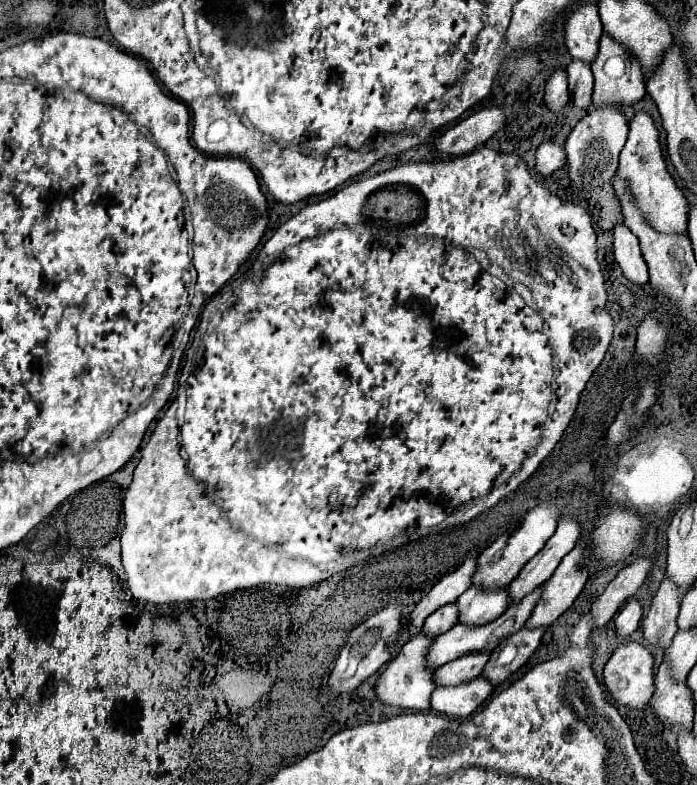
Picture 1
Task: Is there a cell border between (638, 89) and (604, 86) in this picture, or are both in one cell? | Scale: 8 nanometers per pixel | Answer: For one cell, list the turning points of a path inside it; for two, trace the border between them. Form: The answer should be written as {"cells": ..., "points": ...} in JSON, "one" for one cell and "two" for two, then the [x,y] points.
{"cells":"one","points":[[605,87]]}

